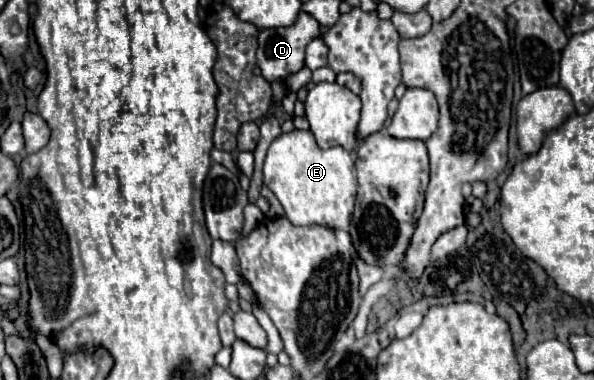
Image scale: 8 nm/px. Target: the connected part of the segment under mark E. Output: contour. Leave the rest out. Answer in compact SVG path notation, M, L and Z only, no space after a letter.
M291 130L277 136L265 158L263 182L281 202L285 216L297 226L325 224L329 228L347 228L353 214L357 180L353 172L353 156L341 146L321 150L309 130Z

